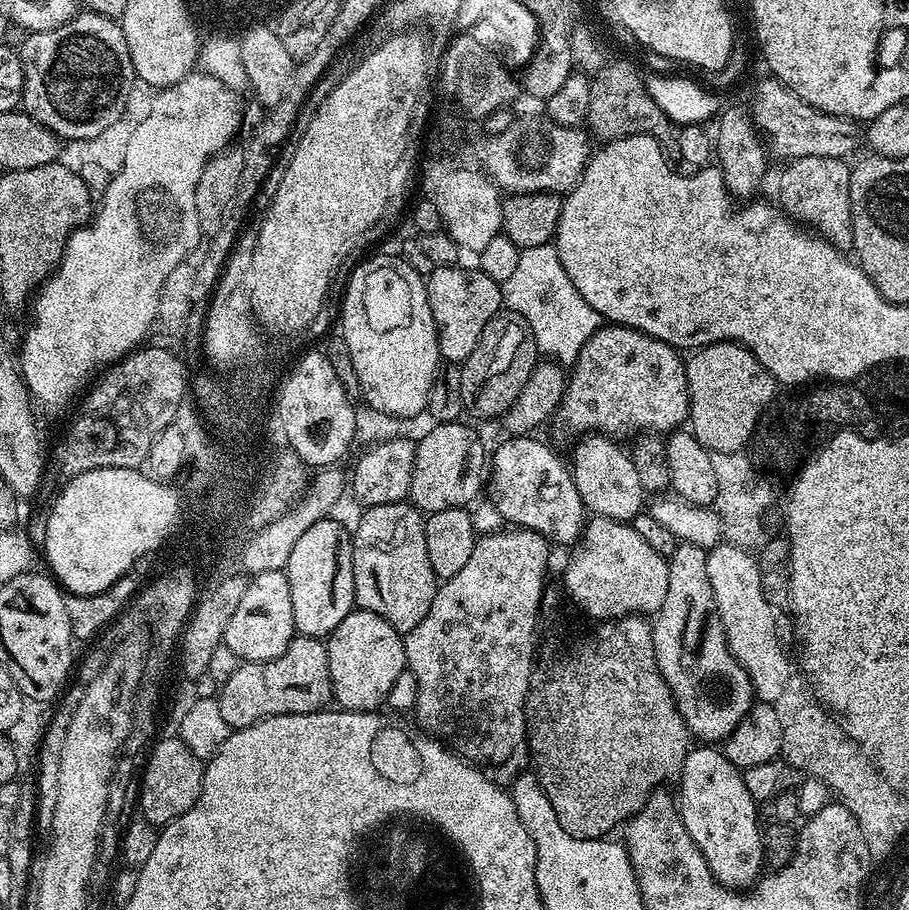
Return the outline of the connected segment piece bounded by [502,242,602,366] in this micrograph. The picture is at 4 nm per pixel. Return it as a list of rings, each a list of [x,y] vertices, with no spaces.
[[[552,242],[521,251],[514,274],[502,283],[502,304],[507,311],[522,314],[536,339],[537,349],[560,366],[575,364],[582,346],[602,326],[594,306],[570,282]]]

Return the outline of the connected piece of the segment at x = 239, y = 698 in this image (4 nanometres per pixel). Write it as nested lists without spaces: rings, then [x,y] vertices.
[[[293,635],[290,646],[286,646],[286,650],[278,658],[241,663],[240,668],[234,670],[234,674],[230,674],[226,683],[219,685],[218,699],[222,718],[226,718],[228,727],[232,730],[245,728],[271,716],[321,711],[327,705],[324,703],[333,699],[327,643],[314,636]]]

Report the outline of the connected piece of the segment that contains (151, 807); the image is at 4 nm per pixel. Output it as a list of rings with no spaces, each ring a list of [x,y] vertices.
[[[172,736],[166,737],[165,740],[157,739],[151,745],[146,756],[148,765],[144,768],[144,781],[140,784],[143,819],[157,826],[169,824],[171,820],[189,812],[200,797],[200,787],[204,781],[205,765],[201,757],[194,755],[190,746],[186,746],[183,740]]]

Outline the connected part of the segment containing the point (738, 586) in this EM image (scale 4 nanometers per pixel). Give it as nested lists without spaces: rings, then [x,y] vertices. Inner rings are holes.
[[[730,544],[708,552],[706,574],[710,574],[710,586],[716,595],[716,611],[724,621],[724,633],[728,636],[728,648],[735,654],[737,662],[744,667],[752,682],[755,695],[764,702],[779,701],[781,685],[790,678],[788,656],[776,637],[776,624],[772,621],[773,609],[760,585],[759,563],[740,556]],[[769,608],[769,609],[768,609]]]

